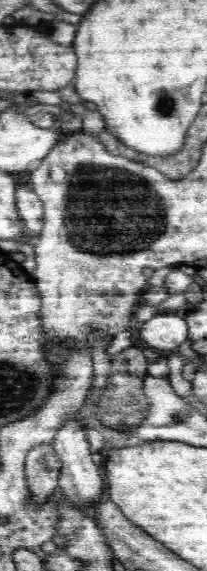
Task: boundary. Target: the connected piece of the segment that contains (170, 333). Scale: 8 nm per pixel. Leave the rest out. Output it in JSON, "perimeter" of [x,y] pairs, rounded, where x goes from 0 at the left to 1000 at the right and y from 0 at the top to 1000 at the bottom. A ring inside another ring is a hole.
{"perimeter":[[[792,546],[705,560],[667,581],[691,604],[841,615],[903,597],[908,566],[865,546]]]}

